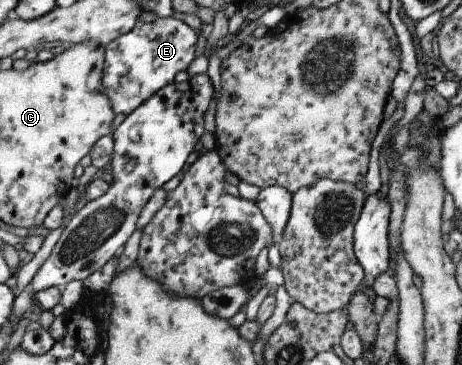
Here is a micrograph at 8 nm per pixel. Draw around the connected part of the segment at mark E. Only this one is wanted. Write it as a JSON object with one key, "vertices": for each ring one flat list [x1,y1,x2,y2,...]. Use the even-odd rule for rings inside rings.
{"vertices":[[158,17,155,21,144,23,136,21,134,26,126,33,117,36,114,40,105,44,103,52,102,84,104,92,111,104,114,114,132,112,140,103,152,96,158,89,166,86,174,80,176,72,186,71,188,64,194,58,198,36,193,28,190,28,182,19,172,17]]}

